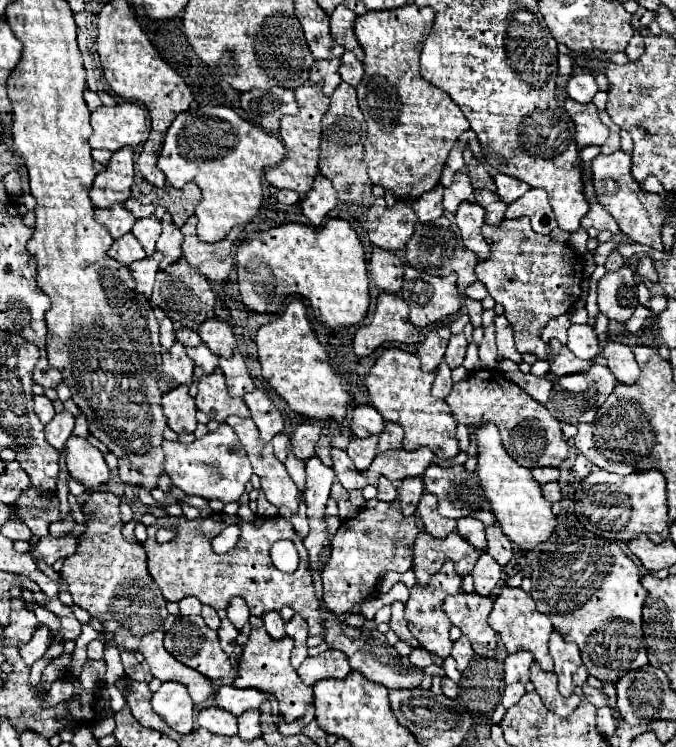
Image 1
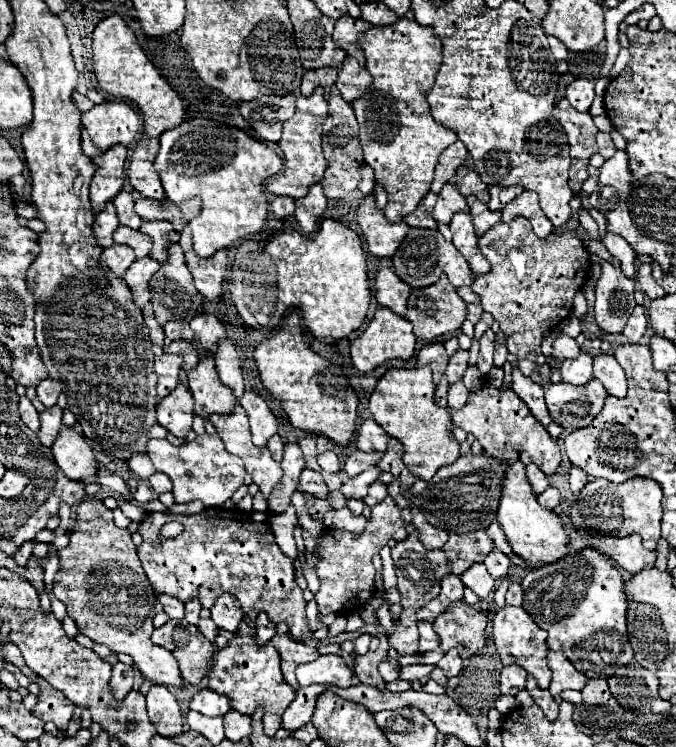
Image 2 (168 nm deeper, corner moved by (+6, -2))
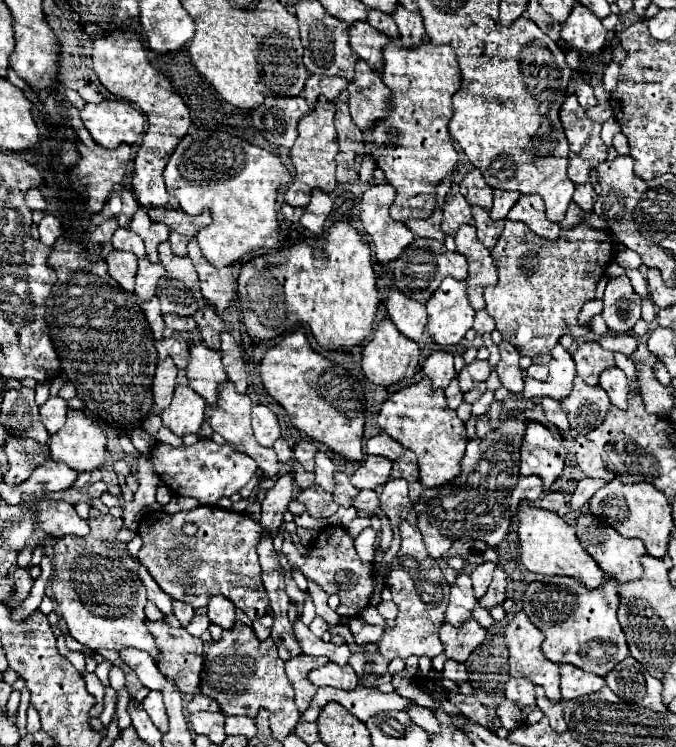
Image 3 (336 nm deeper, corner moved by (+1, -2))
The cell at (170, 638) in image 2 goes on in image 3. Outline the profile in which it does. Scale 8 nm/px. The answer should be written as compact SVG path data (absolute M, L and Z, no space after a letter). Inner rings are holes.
M146 620L148 632L154 636L154 642L160 650L160 656L156 658L156 666L158 670L172 680L180 692L198 692L198 680L200 680L200 672L202 672L202 652L204 652L204 642L200 638L190 636L184 628L172 628L170 624L166 624L166 620L156 620L150 622Z

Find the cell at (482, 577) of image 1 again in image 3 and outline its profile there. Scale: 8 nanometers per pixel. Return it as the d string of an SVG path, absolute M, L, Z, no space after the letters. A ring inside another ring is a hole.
M484 562L484 564L480 564L480 566L470 574L470 578L472 578L472 582L474 582L474 594L476 594L476 598L482 598L482 596L486 594L488 586L490 586L490 582L492 582L494 570L496 570L496 564Z

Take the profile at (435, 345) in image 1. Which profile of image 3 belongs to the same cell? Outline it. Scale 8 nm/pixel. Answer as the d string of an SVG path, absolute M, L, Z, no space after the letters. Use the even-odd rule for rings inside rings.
M436 350L426 358L422 370L432 380L434 390L446 388L450 384L450 380L456 376L456 372L454 372L454 356L450 352Z

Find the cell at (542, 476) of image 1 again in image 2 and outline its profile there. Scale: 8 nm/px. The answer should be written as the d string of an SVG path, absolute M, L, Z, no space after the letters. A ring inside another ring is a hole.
M529 464L529 466L527 466L527 478L529 478L529 482L531 482L535 494L541 494L541 492L549 486L547 476L545 476L535 464Z

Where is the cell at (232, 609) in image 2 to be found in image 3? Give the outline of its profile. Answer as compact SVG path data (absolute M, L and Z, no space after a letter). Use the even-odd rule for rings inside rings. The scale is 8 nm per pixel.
M212 596L208 600L208 618L212 624L218 624L220 628L232 628L234 626L234 618L236 618L236 608L234 604L230 604L230 600L226 600L224 596Z

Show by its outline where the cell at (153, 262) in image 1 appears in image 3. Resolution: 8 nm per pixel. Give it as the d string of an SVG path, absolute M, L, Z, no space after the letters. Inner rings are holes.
M146 258L138 260L138 274L136 274L136 294L140 300L148 302L154 296L156 290L156 282L164 276L164 266L152 264Z

